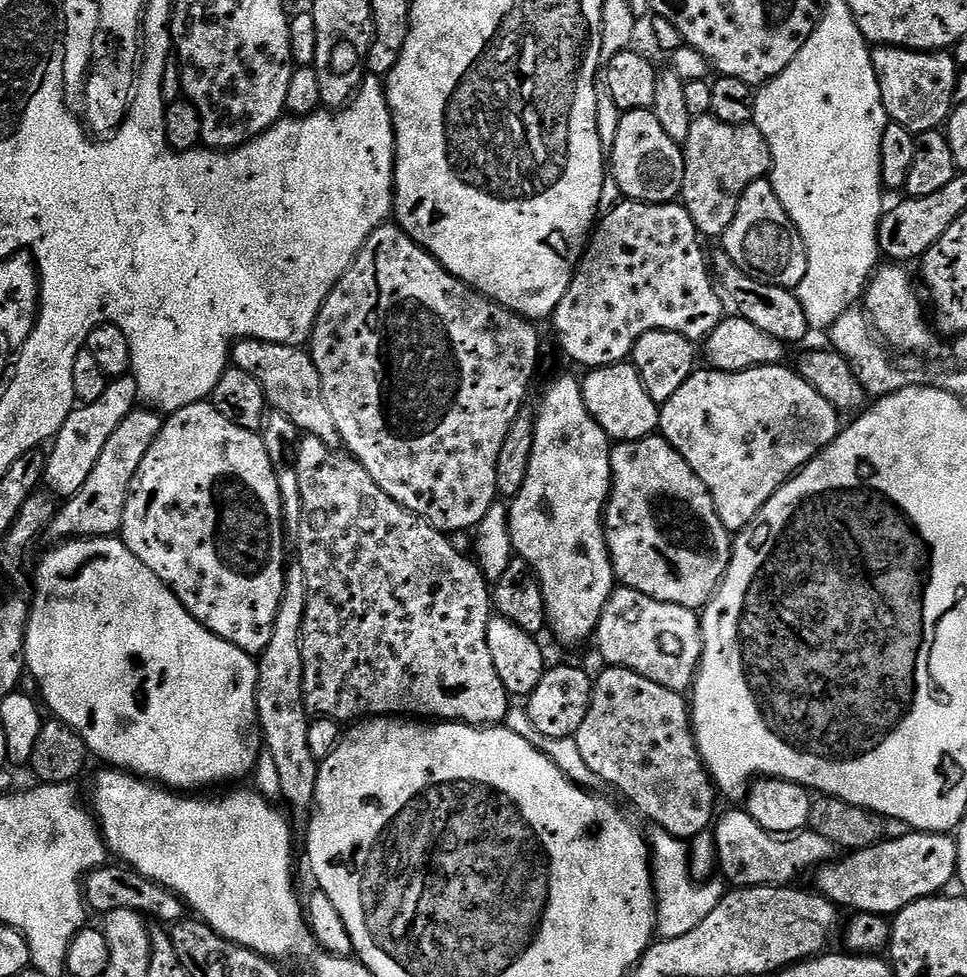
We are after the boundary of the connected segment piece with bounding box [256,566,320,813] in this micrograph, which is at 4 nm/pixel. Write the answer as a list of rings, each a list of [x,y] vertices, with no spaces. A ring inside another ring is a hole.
[[[292,566],[284,573],[284,593],[274,618],[274,632],[270,634],[270,644],[259,653],[256,669],[256,719],[263,747],[274,758],[279,778],[282,782],[282,800],[296,812],[307,813],[316,800],[316,783],[320,764],[310,754],[306,730],[310,713],[304,705],[302,694],[302,618],[306,618],[306,578],[298,566]]]

